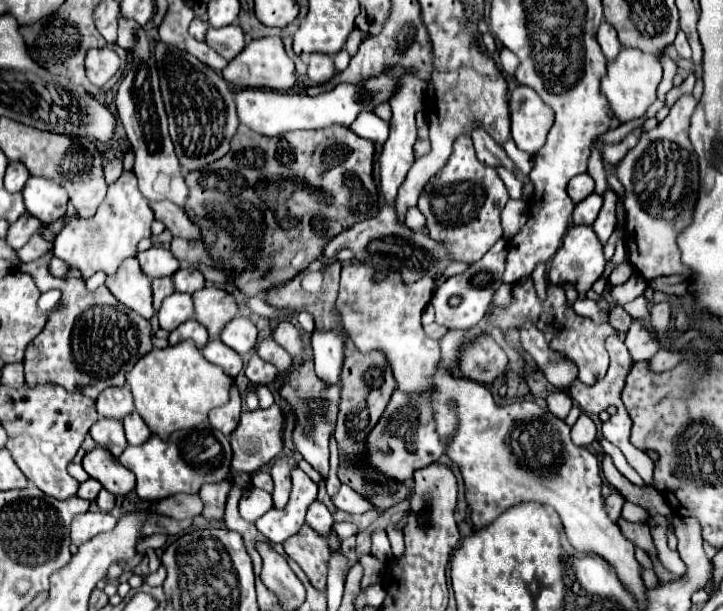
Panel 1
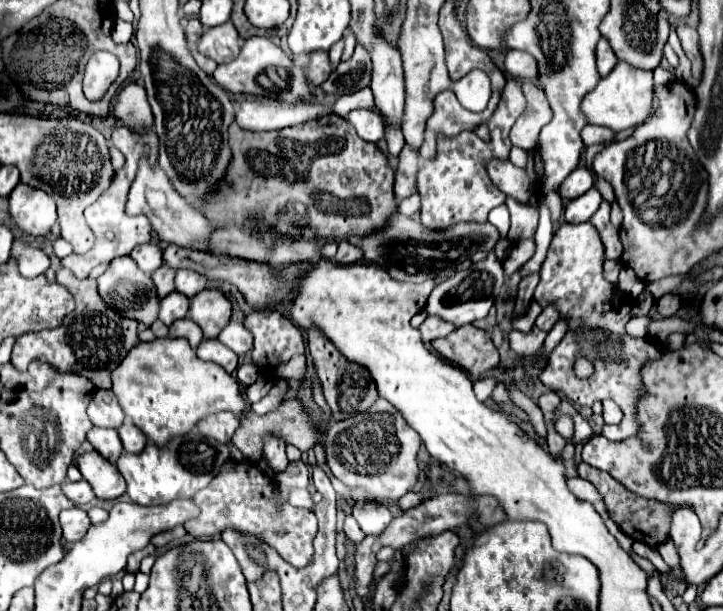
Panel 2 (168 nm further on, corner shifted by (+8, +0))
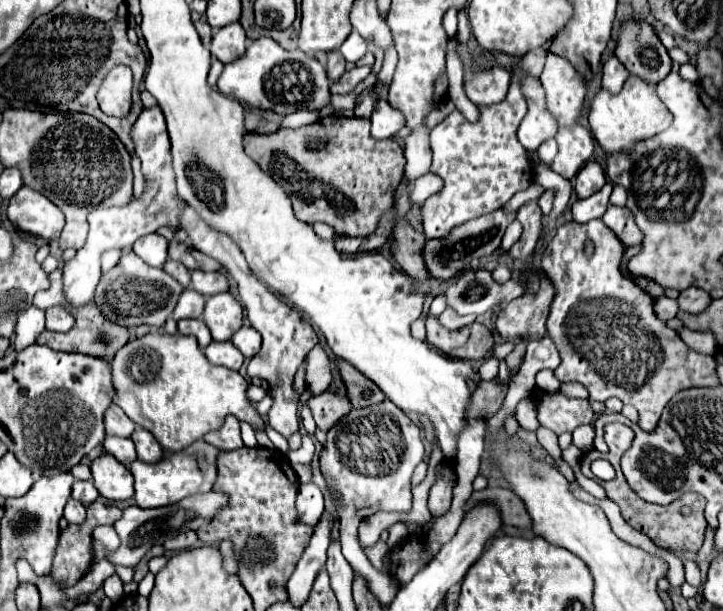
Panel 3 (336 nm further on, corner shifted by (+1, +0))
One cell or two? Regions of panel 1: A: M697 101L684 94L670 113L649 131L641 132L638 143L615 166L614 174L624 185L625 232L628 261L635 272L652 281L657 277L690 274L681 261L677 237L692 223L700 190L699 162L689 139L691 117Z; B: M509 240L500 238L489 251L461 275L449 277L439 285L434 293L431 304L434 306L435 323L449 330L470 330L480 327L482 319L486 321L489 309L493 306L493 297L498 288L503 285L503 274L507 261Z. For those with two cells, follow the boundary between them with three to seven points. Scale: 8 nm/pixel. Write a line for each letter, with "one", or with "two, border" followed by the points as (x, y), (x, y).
A: one
B: one

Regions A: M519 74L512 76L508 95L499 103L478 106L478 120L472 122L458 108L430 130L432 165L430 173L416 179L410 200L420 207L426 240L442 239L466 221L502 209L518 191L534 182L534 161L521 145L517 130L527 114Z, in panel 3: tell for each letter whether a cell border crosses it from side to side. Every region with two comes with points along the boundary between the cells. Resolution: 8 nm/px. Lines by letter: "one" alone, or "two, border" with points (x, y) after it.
A: two, border (430, 172), (436, 173), (441, 178), (443, 184), (421, 206)

